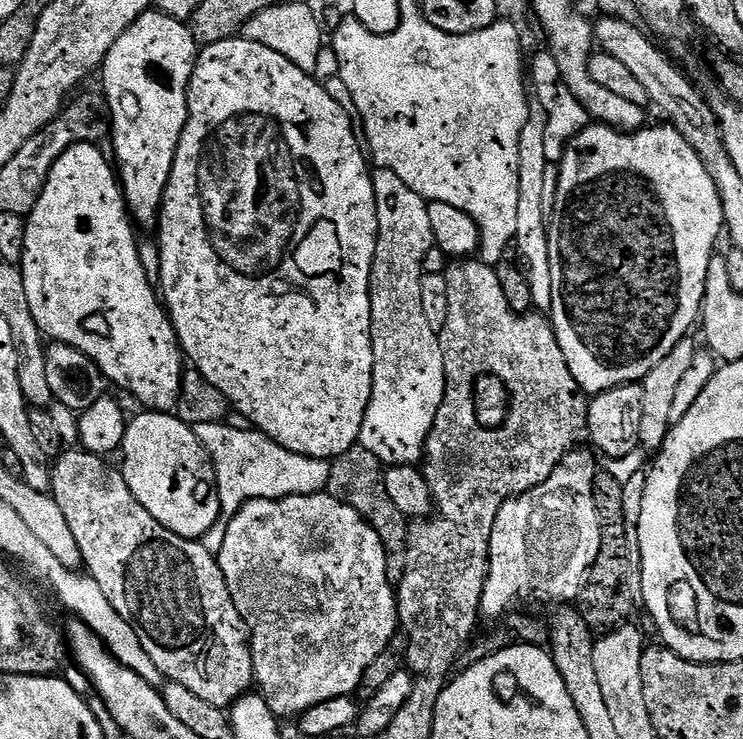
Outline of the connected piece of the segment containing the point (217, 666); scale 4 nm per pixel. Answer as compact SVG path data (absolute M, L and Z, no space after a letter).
M64 450L55 457L54 463L51 465L52 490L50 494L58 502L62 515L66 517L66 522L70 522L74 542L78 542L78 550L84 559L83 567L86 569L87 575L91 576L94 582L98 582L102 594L106 594L112 609L137 632L142 649L146 650L146 654L150 656L150 661L153 662L157 673L161 672L169 681L184 686L203 701L210 703L211 706L223 710L231 709L240 697L249 695L250 689L253 687L252 646L248 638L248 630L244 626L244 618L238 614L238 610L234 606L234 598L230 598L230 590L226 586L226 578L220 569L219 559L214 555L213 549L211 552L210 549L203 548L200 540L187 540L166 530L166 526L158 523L150 514L150 510L146 510L146 506L142 506L138 502L138 498L134 498L130 486L126 486L123 471L119 467L108 468L108 463L109 461L105 457L95 456L93 452Z

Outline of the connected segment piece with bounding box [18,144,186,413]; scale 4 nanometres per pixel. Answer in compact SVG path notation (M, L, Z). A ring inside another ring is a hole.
M95 144L70 146L70 150L66 150L62 154L62 158L58 158L58 162L54 162L54 166L46 178L46 186L42 190L34 210L26 217L26 246L24 247L24 257L20 259L18 265L22 278L26 282L26 299L30 301L30 311L34 314L34 322L38 322L40 331L49 341L74 346L74 350L89 356L109 385L117 384L122 391L129 392L138 403L144 404L140 406L145 409L171 413L178 402L180 383L186 371L186 357L157 289L150 286L146 273L142 270L142 262L139 261L138 236L132 233L134 224L130 219L128 205L124 203L124 194L118 183L117 169L114 167L113 161L109 157L107 160L99 152L100 150Z

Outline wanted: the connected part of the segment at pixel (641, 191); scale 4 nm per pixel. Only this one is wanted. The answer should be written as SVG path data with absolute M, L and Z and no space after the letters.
M589 123L588 127L578 133L576 137L568 143L568 148L564 151L564 156L559 163L560 177L557 186L557 201L554 202L553 212L548 222L548 241L550 242L550 278L552 279L552 307L550 309L550 323L552 329L556 331L558 338L558 346L562 346L562 354L566 358L566 366L570 370L570 374L574 374L574 382L578 382L578 386L585 394L595 394L597 392L605 392L611 388L617 388L623 384L634 384L643 381L646 374L650 374L650 370L654 370L654 366L658 366L658 362L662 362L662 358L666 358L666 354L670 354L670 350L674 350L674 346L678 346L678 342L682 342L689 335L688 327L692 323L697 323L698 317L701 315L704 306L704 287L706 286L706 278L708 277L708 267L712 261L714 253L717 251L716 239L719 238L720 232L725 231L724 223L724 207L720 201L720 194L716 189L716 183L712 175L706 170L706 166L702 162L702 158L691 148L690 143L682 138L682 134L674 127L664 126L664 128L651 128L645 126L638 132L619 132L616 128L609 128L607 124Z

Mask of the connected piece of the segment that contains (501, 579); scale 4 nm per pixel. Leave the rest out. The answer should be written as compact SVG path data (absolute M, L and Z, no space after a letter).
M580 451L566 453L554 474L546 478L546 482L526 494L506 501L502 510L498 510L498 518L494 518L494 530L488 543L488 576L484 580L484 593L480 603L485 613L497 612L497 617L503 618L519 609L523 600L572 602L579 597L600 549L600 519L594 506L592 489L592 480L598 471L598 460L591 451Z

